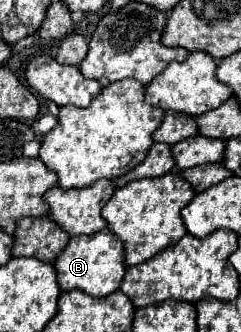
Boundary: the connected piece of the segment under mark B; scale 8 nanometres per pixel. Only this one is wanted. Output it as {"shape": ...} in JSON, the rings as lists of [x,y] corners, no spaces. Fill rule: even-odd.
{"shape":[[[101,230],[91,236],[73,236],[53,264],[57,270],[57,284],[63,292],[83,290],[93,298],[107,296],[121,284],[121,278],[125,274],[123,256],[125,252],[121,242],[115,238],[115,234],[109,234],[109,230]]]}

